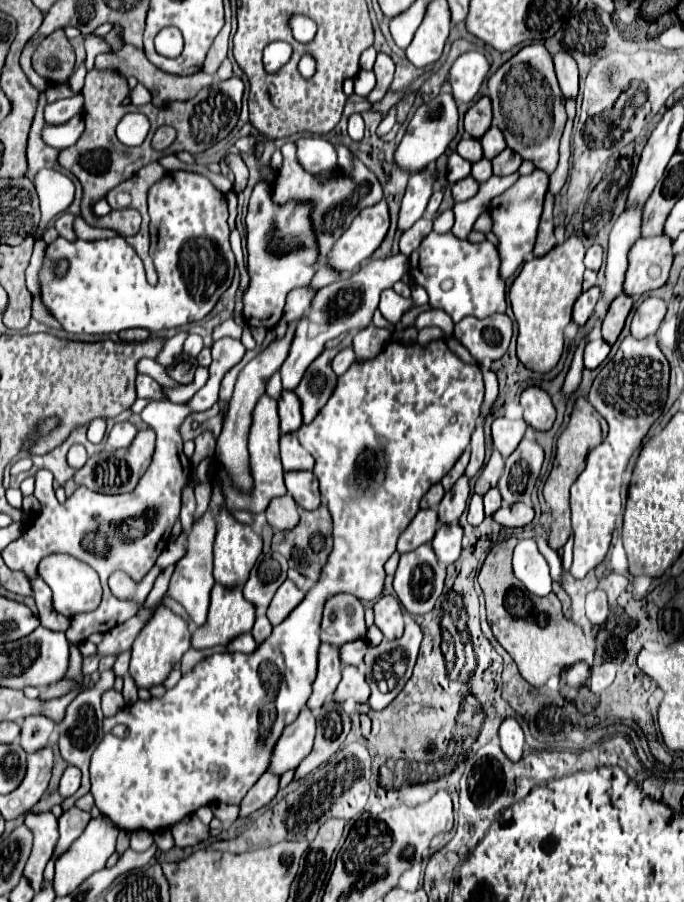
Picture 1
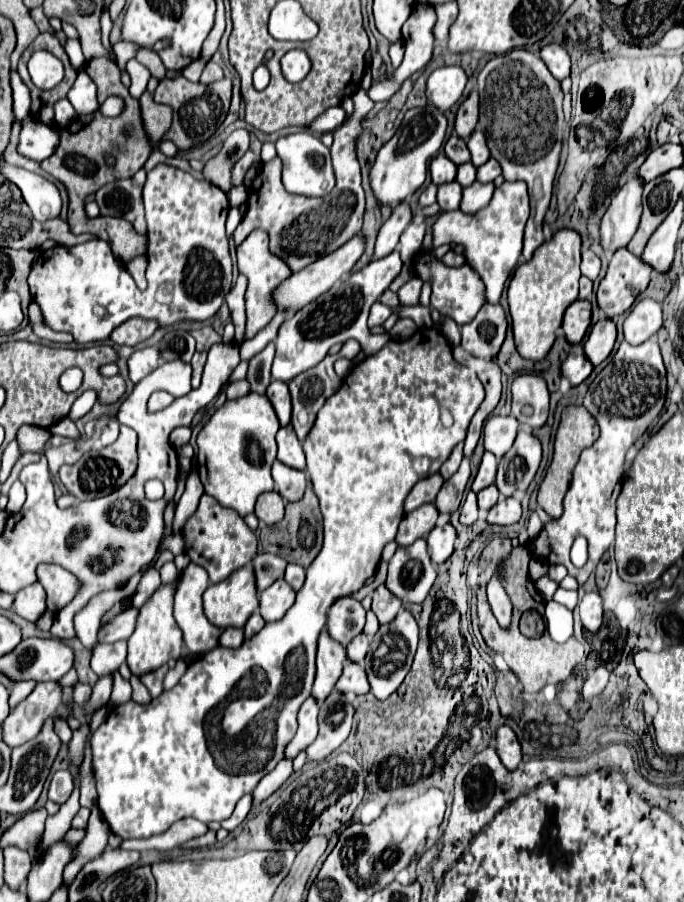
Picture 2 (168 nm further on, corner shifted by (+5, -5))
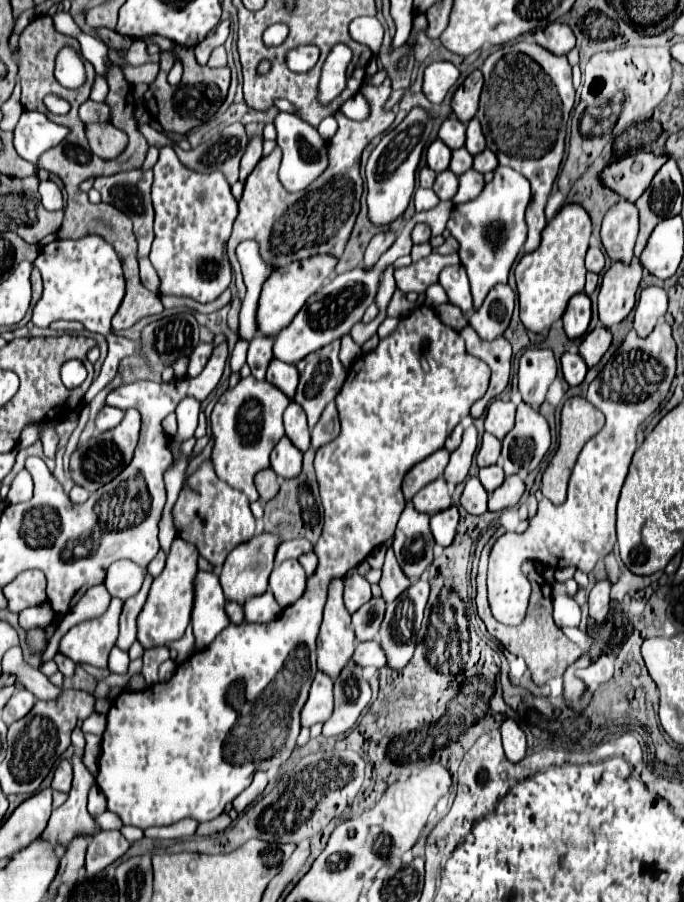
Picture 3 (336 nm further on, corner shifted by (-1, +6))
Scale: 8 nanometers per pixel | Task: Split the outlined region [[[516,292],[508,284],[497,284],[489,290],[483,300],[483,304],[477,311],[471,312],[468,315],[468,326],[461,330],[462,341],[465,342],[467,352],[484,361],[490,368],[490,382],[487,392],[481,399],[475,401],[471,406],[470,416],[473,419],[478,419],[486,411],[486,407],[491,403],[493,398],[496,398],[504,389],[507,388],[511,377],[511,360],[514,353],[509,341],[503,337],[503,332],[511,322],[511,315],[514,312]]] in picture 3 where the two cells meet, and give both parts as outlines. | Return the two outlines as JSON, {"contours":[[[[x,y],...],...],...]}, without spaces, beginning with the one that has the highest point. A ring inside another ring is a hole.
{"contours":[[[[497,284],[489,290],[483,304],[468,315],[468,326],[475,329],[485,341],[502,337],[511,322],[516,292],[508,284]]],[[[471,326],[464,327],[460,332],[462,341],[465,342],[467,352],[484,361],[490,368],[490,382],[487,392],[481,399],[471,406],[470,416],[478,419],[486,411],[486,407],[504,389],[507,388],[511,377],[511,360],[514,353],[512,346],[505,337],[497,337],[493,341],[482,339]]]]}

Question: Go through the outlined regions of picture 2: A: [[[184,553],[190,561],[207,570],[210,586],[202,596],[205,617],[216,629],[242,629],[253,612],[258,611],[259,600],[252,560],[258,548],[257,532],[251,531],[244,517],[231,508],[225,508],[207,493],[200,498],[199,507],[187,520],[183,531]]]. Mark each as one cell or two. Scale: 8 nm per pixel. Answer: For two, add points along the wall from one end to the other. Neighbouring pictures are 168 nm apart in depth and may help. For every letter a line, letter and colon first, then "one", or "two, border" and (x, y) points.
A: two, border (251, 563), (246, 563), (235, 569), (224, 579), (216, 583), (210, 583)

